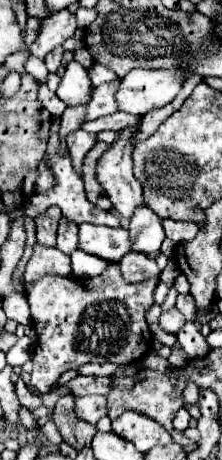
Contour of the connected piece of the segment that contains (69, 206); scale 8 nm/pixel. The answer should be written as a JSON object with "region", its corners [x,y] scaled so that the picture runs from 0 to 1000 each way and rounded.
{"region":[[[230,291],[221,300],[221,313],[212,313],[212,330],[203,330],[203,352],[212,361],[239,370],[248,378],[248,400],[239,409],[221,409],[212,417],[167,417],[149,422],[122,439],[113,439],[113,459],[131,470],[162,470],[176,461],[212,457],[221,448],[266,448],[275,461],[329,478],[338,487],[374,487],[374,483],[401,483],[401,487],[464,487],[464,491],[500,491],[500,496],[536,496],[536,470],[509,465],[509,461],[473,461],[455,452],[437,452],[428,443],[410,443],[383,426],[383,409],[374,409],[374,387],[329,370],[329,352],[320,352],[320,339],[311,335],[275,335],[275,304],[266,304],[261,291]]]}

